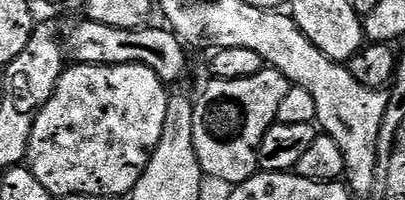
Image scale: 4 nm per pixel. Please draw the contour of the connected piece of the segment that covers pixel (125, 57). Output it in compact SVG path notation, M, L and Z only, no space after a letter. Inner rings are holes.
M80 19L76 25L68 27L67 33L65 29L65 53L72 62L80 65L144 65L165 83L172 83L187 69L187 57L183 54L184 42L170 28L151 28L105 27L105 23Z

